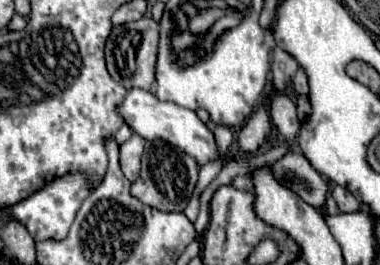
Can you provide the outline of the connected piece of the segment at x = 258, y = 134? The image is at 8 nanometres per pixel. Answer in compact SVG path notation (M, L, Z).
M269 98L263 100L259 110L255 110L251 120L239 132L239 150L245 154L255 152L271 136L271 120L267 114L267 102Z

